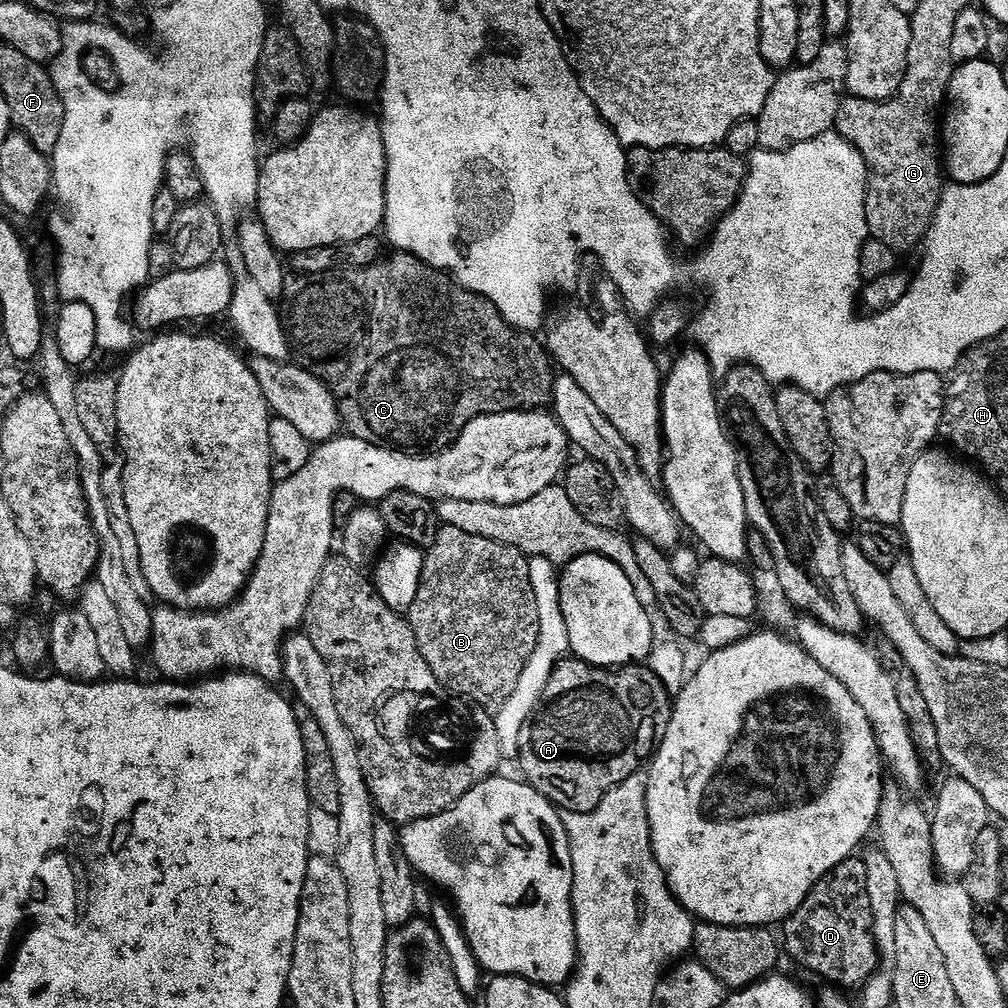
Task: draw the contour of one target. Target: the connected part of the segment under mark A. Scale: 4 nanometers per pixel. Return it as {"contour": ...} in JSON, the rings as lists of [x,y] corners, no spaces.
{"contour":[[[565,658],[557,664],[556,669],[550,674],[550,680],[546,682],[546,688],[542,690],[540,701],[534,706],[534,710],[526,718],[520,732],[515,733],[516,748],[520,751],[520,768],[523,779],[533,788],[541,792],[551,804],[564,812],[592,812],[600,804],[600,799],[607,792],[614,790],[616,785],[626,782],[626,778],[637,775],[645,767],[646,761],[653,755],[658,744],[658,737],[662,729],[672,716],[674,700],[666,690],[666,686],[646,666],[629,664],[622,668],[593,668],[584,660]]]}

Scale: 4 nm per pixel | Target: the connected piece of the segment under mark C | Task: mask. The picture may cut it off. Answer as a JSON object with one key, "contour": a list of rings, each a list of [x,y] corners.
{"contour":[[[396,250],[391,254],[392,260],[381,259],[368,268],[332,271],[318,276],[305,275],[301,279],[301,284],[287,285],[286,295],[282,301],[284,336],[288,340],[291,359],[308,372],[313,372],[320,381],[328,385],[340,411],[343,431],[347,435],[362,438],[362,442],[376,444],[379,448],[391,448],[398,452],[413,454],[431,454],[449,448],[462,434],[464,427],[474,422],[474,418],[503,412],[544,410],[551,405],[554,364],[545,345],[541,341],[539,344],[535,335],[521,332],[519,328],[511,328],[506,318],[502,318],[502,314],[485,296],[463,288],[448,273],[431,268],[429,264],[408,252]]]}

